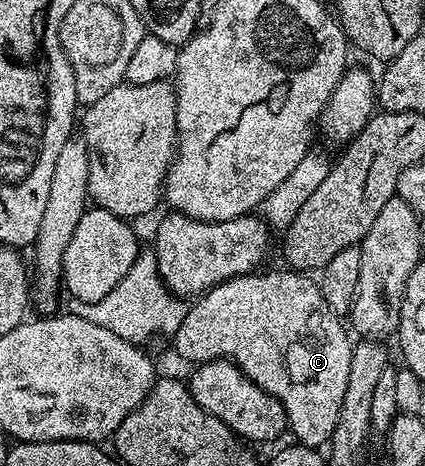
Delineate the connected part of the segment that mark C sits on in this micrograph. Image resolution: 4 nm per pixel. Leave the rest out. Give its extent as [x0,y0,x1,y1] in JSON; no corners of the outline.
[172,268,353,448]

